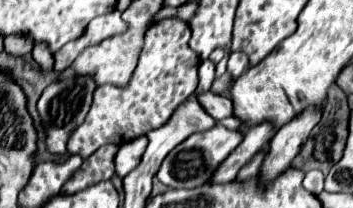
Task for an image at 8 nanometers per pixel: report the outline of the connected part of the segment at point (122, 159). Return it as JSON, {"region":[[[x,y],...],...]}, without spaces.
{"region":[[[139,136],[139,138],[119,146],[119,150],[115,154],[115,174],[123,178],[131,170],[135,170],[139,166],[139,162],[141,162],[145,146],[147,146],[147,138],[145,136]]]}

